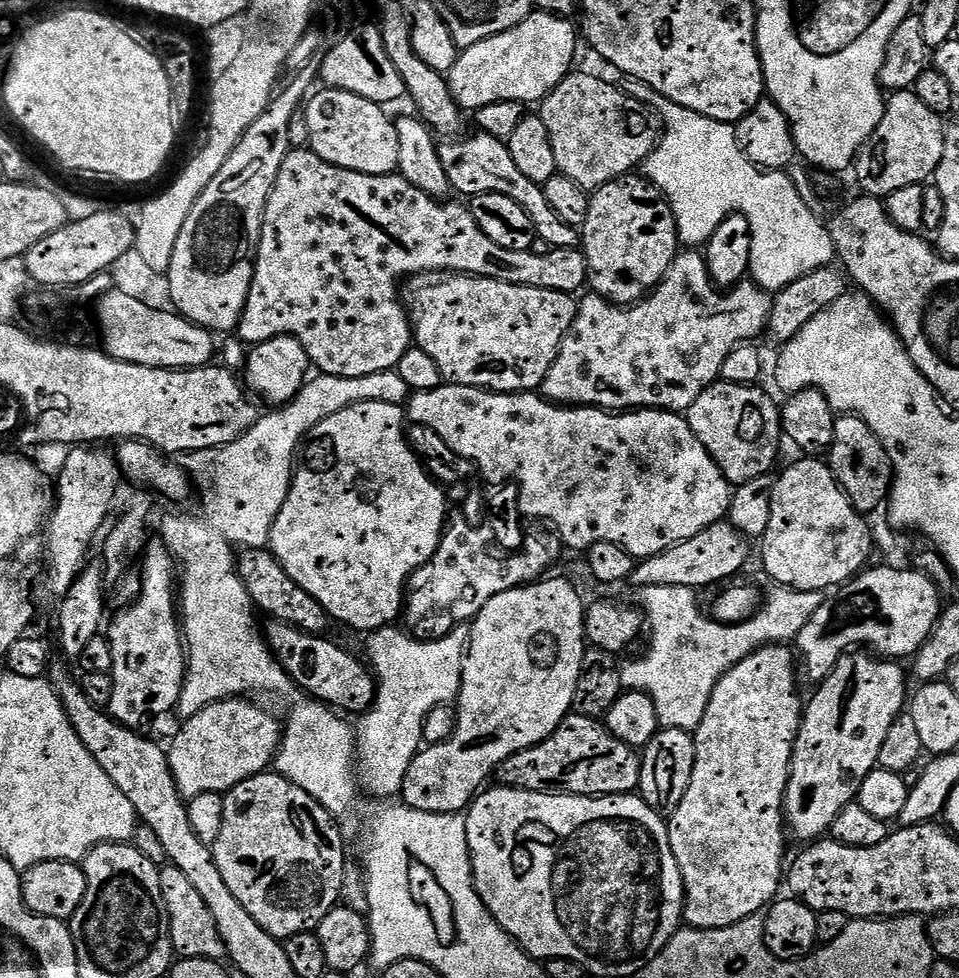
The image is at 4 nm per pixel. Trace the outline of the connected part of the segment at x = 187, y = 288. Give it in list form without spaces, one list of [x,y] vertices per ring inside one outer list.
[[[300,66],[295,69],[295,72],[296,77],[288,85],[285,83],[273,95],[262,118],[258,118],[258,122],[254,122],[254,126],[246,130],[242,142],[234,146],[234,154],[226,158],[226,166],[222,166],[222,170],[214,174],[214,182],[210,182],[210,186],[202,190],[202,194],[194,202],[194,210],[190,210],[186,218],[186,226],[182,226],[182,234],[178,234],[178,242],[174,242],[174,258],[170,258],[170,266],[166,273],[168,292],[172,295],[171,307],[191,324],[198,324],[216,334],[228,332],[231,328],[233,331],[239,325],[254,278],[256,248],[260,245],[260,231],[264,225],[266,202],[278,178],[278,170],[282,170],[282,162],[290,151],[288,143],[290,134],[294,130],[292,119],[295,116],[297,119],[302,101],[313,91],[312,83],[317,83],[318,80],[315,67]]]

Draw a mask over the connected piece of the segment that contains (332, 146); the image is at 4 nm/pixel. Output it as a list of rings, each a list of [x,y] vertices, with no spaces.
[[[324,88],[318,92],[307,101],[302,112],[303,127],[308,134],[308,148],[311,152],[346,170],[371,176],[393,175],[398,169],[398,130],[393,117],[388,117],[381,105],[358,94],[337,88]]]

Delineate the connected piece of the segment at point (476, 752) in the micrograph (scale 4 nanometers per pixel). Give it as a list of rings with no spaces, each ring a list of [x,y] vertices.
[[[548,579],[526,584],[523,588],[511,588],[490,598],[471,621],[460,695],[455,705],[456,728],[445,744],[427,745],[414,762],[410,762],[402,789],[403,803],[409,808],[423,812],[463,813],[489,783],[487,780],[500,763],[554,734],[556,727],[572,712],[574,690],[586,651],[586,604],[580,601],[570,581]]]

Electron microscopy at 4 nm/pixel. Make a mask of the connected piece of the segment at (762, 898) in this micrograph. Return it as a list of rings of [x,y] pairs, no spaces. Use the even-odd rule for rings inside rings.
[[[770,644],[756,649],[714,686],[706,714],[702,714],[702,722],[696,727],[694,774],[690,774],[690,786],[682,802],[678,802],[666,820],[670,850],[680,867],[687,927],[734,926],[748,916],[763,913],[777,899],[776,891],[782,888],[782,873],[786,868],[784,792],[788,789],[792,751],[802,715],[802,696],[800,700],[796,693],[796,668],[798,672],[798,660],[791,647]]]

